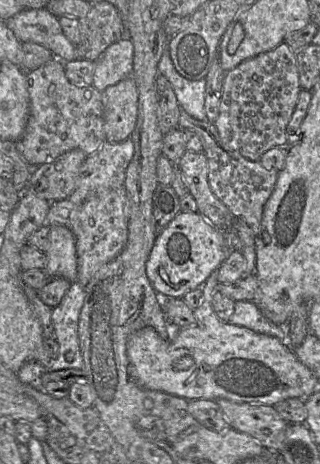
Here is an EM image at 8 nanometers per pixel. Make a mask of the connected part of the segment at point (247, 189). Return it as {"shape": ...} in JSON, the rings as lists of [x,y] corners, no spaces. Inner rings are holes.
{"shape":[[[182,108],[178,126],[183,130],[194,131],[201,138],[202,152],[208,163],[208,182],[212,192],[230,210],[235,219],[243,220],[257,235],[265,204],[275,187],[279,171],[267,169],[259,161],[251,161],[237,152],[225,150],[214,123],[209,120],[194,119]]]}

